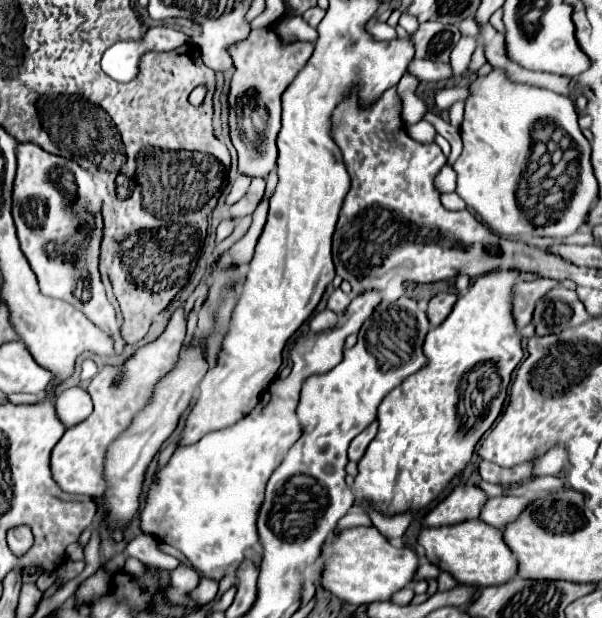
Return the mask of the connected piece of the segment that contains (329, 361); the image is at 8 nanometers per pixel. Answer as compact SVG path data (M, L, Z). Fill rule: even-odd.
M363 292L353 302L349 304L347 312L339 316L337 324L327 330L327 332L307 332L297 338L297 342L291 348L291 360L293 360L293 370L287 378L275 378L259 404L255 406L253 412L249 412L243 420L235 422L233 426L227 426L223 430L205 434L199 442L179 448L169 462L161 468L159 480L149 490L147 504L141 508L141 528L145 534L151 534L165 544L177 548L189 562L191 568L195 568L201 576L219 582L223 576L235 572L239 564L245 558L245 550L249 550L257 540L259 534L255 530L255 518L259 516L259 504L263 502L265 494L265 484L269 480L269 474L279 466L283 460L285 452L301 438L301 424L297 420L297 404L299 404L299 394L303 382L313 376L313 374L325 374L335 364L343 360L343 344L349 334L359 332L361 324L373 314L375 306L381 302L379 292Z

